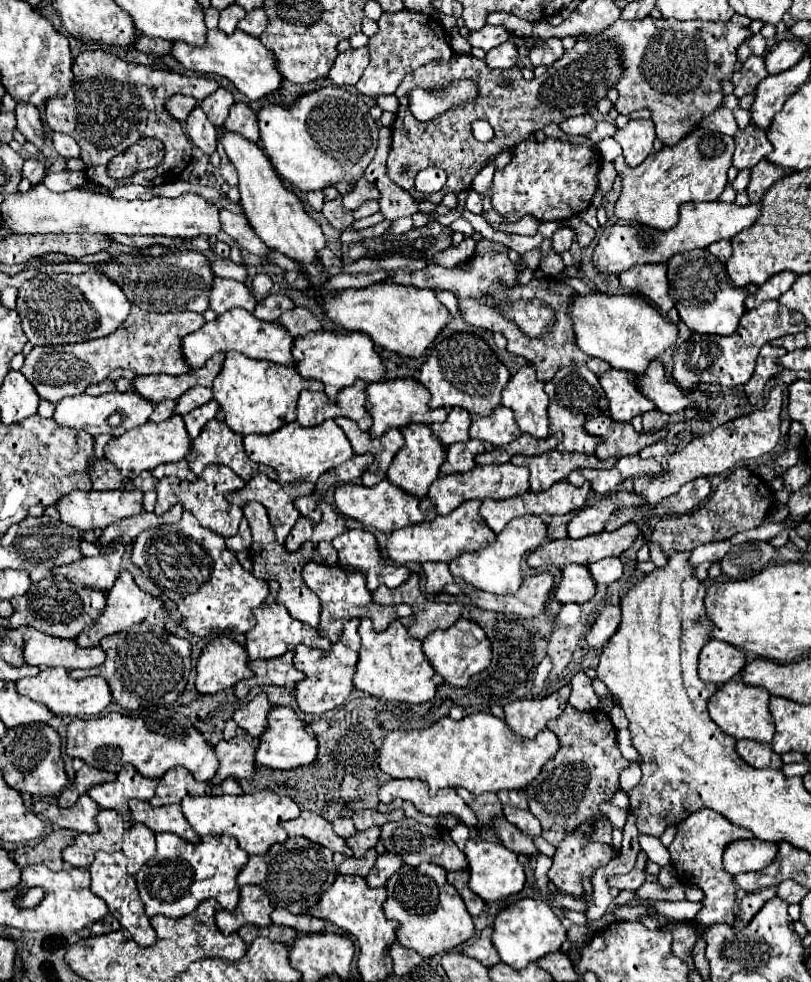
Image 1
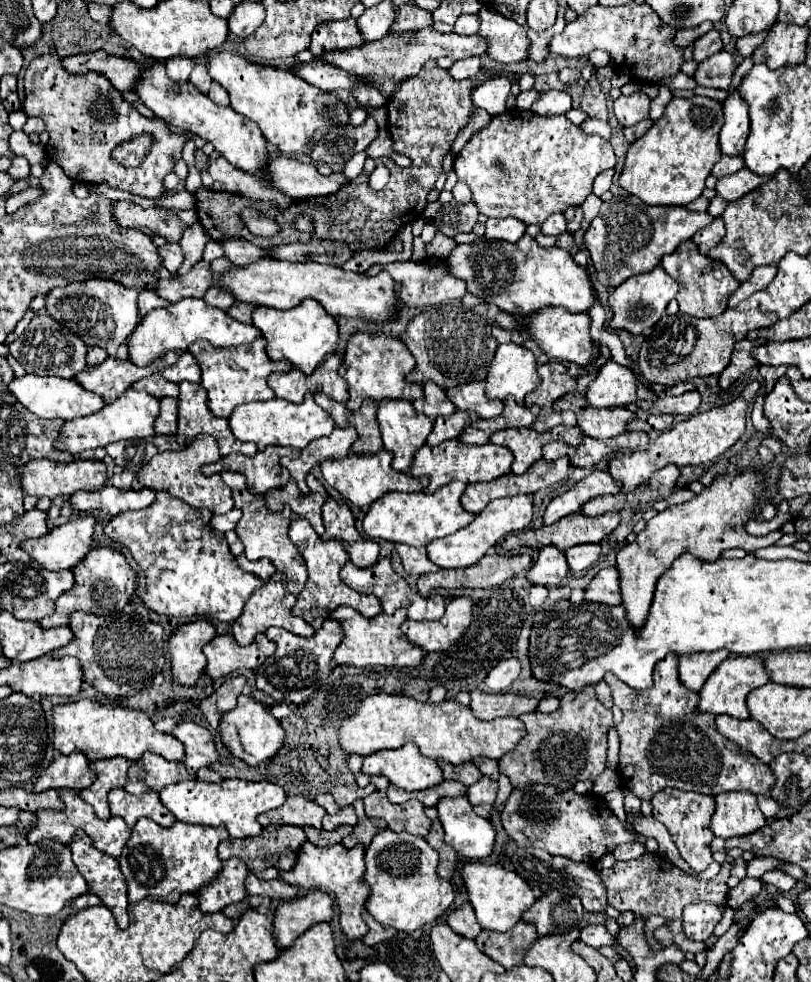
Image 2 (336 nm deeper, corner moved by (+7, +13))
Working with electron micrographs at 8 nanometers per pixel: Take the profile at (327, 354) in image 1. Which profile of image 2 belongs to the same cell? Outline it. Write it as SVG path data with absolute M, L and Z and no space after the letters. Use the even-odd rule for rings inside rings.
M306 299L288 311L276 311L272 307L256 307L252 311L252 319L256 329L260 329L262 337L266 339L266 353L270 355L270 359L272 361L288 359L304 375L310 375L326 353L336 351L338 325L334 317L328 315L322 309L322 305L318 305L318 301L314 299Z

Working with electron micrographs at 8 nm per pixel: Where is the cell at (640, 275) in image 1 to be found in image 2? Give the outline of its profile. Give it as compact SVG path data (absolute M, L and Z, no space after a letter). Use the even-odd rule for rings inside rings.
M660 265L654 267L648 273L626 279L622 285L618 285L610 293L608 303L610 303L612 313L614 313L614 317L610 321L610 327L612 329L624 329L624 331L628 331L632 335L644 333L646 329L650 329L664 315L668 303L676 297L676 293L678 293L678 283Z

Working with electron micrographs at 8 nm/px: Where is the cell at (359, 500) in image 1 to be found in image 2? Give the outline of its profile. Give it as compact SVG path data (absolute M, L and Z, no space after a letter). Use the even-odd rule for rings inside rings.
M382 449L374 455L348 455L344 459L328 459L328 461L322 461L320 467L328 485L340 491L340 495L346 501L366 511L368 505L372 505L378 497L382 497L388 491L420 491L422 489L418 479L406 477L404 473L396 473L390 463L392 463L392 455L386 449Z

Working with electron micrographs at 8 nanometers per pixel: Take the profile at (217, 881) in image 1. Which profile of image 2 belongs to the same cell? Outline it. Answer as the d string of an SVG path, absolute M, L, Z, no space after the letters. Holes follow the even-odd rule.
M140 819L132 827L132 835L118 859L128 885L128 901L136 903L142 899L158 899L178 903L182 893L194 893L202 885L210 883L222 869L216 849L224 839L228 839L224 827L188 825L180 821L172 827L160 827L150 819Z

